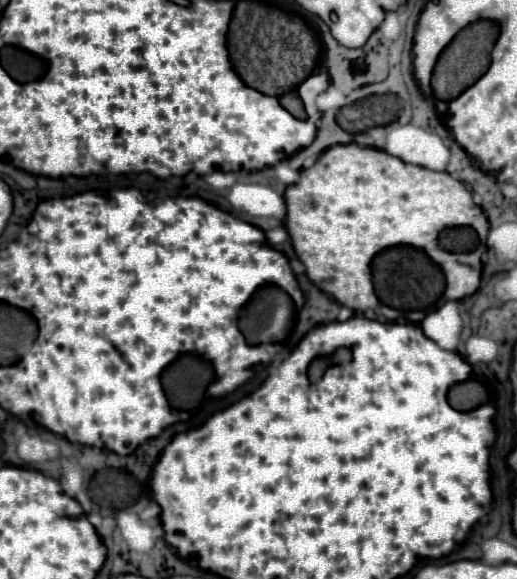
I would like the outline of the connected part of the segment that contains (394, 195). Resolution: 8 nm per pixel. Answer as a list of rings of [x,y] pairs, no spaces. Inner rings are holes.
[[[337,144],[327,148],[311,168],[301,170],[301,180],[293,186],[287,186],[285,202],[285,228],[293,242],[295,254],[307,268],[307,278],[319,290],[331,294],[339,304],[355,312],[367,312],[379,306],[379,300],[373,292],[369,262],[387,246],[395,248],[387,248],[375,258],[387,258],[391,250],[399,250],[399,244],[423,246],[423,252],[435,264],[439,264],[445,274],[447,300],[461,300],[479,288],[481,256],[487,250],[485,240],[489,222],[483,216],[481,208],[473,202],[471,192],[447,172],[433,172],[415,164],[405,164],[403,160],[375,148]]]

